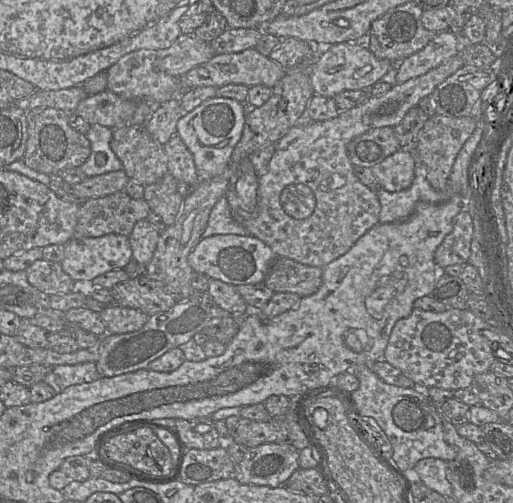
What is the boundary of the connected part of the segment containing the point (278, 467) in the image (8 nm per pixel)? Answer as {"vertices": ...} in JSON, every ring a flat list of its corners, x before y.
{"vertices":[[264,443,247,449,234,477,242,484,278,487,299,469,300,451,290,443]]}

